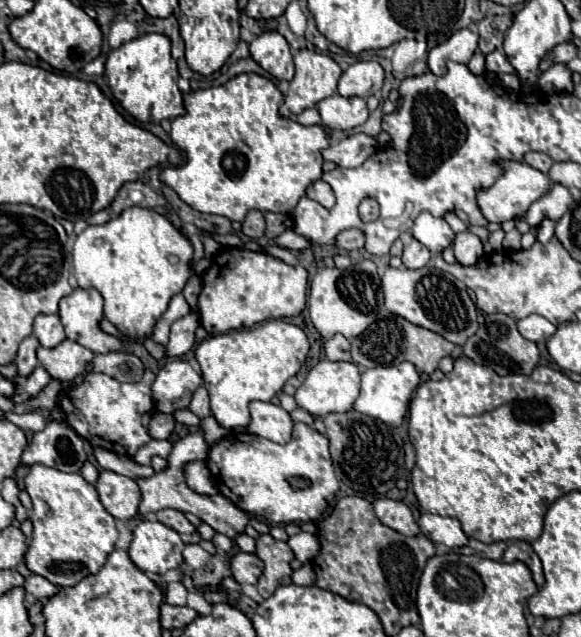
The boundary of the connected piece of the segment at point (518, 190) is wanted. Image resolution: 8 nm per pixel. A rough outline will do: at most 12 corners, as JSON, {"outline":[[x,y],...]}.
{"outline":[[505,161],[491,189],[479,191],[483,215],[523,217],[553,181],[525,161]]}

